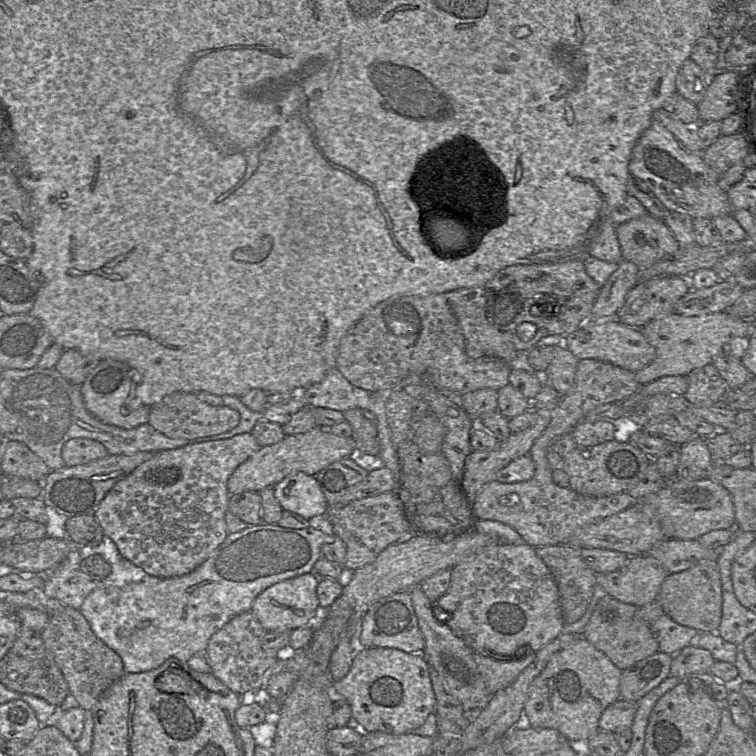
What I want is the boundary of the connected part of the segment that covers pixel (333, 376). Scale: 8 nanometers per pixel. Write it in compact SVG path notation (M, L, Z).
M336 367L331 369L320 382L314 383L300 392L302 392L306 405L312 407L328 408L341 412L353 408L371 410L372 393L351 384Z

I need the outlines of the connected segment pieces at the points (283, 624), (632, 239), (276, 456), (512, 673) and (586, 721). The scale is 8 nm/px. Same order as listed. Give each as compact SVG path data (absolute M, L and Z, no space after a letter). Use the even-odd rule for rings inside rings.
M305 573L278 582L262 591L252 604L252 611L266 632L292 631L307 625L314 625L318 617L316 588L319 578L313 573Z
M650 215L616 226L616 234L622 258L633 262L640 272L680 247L666 223Z
M315 427L305 433L285 435L276 444L260 447L257 452L240 464L229 477L227 489L230 495L245 491L260 492L293 473L303 472L315 475L332 462L349 457L355 449L356 444L352 437L337 436L322 427Z
M536 652L511 660L496 660L490 656L475 653L475 661L490 694L510 685L518 675L535 659Z
M584 636L554 653L529 686L524 721L536 729L555 729L569 741L583 745L599 731L603 711L620 698L622 670Z

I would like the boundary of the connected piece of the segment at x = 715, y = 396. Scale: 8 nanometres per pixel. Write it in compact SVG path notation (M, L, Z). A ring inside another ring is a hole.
M713 363L688 374L688 389L683 395L693 407L709 407L727 392L728 386Z

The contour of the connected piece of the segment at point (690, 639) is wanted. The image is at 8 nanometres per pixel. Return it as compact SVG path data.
M667 614L651 625L651 631L659 644L659 651L674 656L683 648L695 642L700 631L681 625Z

